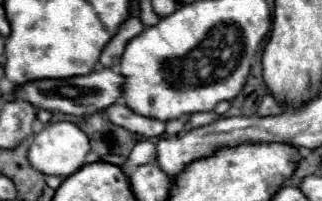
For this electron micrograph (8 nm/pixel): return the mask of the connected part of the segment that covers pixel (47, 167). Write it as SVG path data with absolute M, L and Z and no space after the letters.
M69 121L47 125L29 147L29 163L43 175L69 177L85 165L89 137Z

